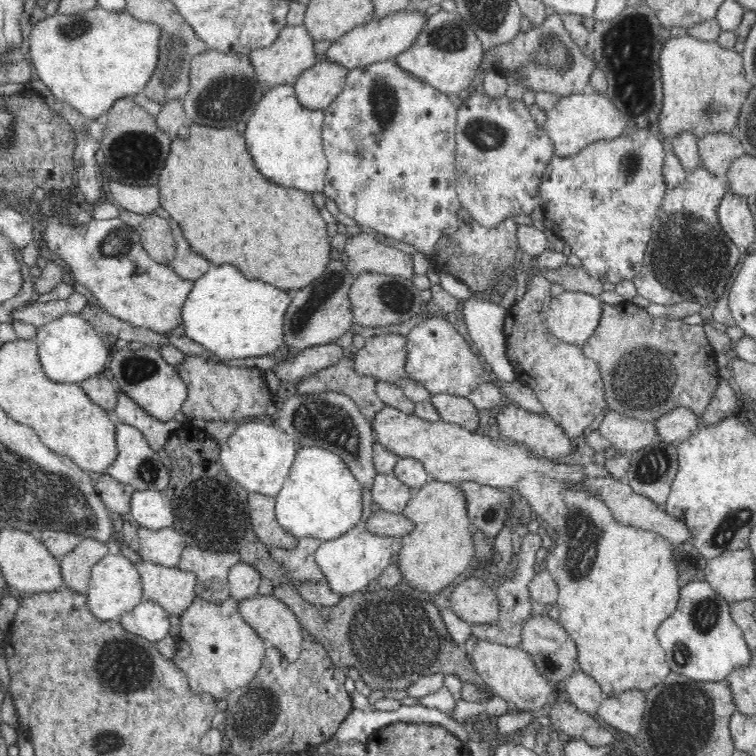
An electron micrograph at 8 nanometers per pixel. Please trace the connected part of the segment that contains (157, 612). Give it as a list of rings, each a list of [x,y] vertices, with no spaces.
[[[143,600],[132,610],[120,616],[118,622],[128,633],[138,635],[147,641],[157,643],[169,635],[169,614],[156,602]]]

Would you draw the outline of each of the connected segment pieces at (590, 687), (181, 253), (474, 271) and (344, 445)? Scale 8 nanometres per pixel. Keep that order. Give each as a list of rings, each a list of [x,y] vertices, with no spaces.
[[[578,670],[567,677],[560,685],[559,691],[566,692],[571,704],[588,715],[596,715],[605,697],[596,679]]]
[[[171,218],[168,223],[170,223],[172,237],[176,243],[175,258],[170,266],[176,271],[176,274],[184,279],[190,279],[190,281],[198,280],[202,274],[208,272],[208,268],[212,264],[202,255],[190,249],[190,243],[186,241],[181,227],[174,219]]]
[[[462,208],[458,215],[459,230],[449,238],[436,242],[435,263],[439,270],[465,282],[472,291],[484,292],[507,269],[518,250],[515,219],[506,219],[490,229],[480,226],[468,211]]]
[[[336,391],[309,395],[296,394],[286,400],[273,419],[299,446],[314,446],[330,451],[344,461],[362,488],[372,489],[375,470],[372,424],[350,397]]]

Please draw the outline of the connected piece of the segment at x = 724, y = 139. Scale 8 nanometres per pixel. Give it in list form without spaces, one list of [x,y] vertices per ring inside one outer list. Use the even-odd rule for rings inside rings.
[[[706,133],[697,142],[702,167],[716,176],[724,176],[732,161],[745,154],[744,146],[734,133]]]

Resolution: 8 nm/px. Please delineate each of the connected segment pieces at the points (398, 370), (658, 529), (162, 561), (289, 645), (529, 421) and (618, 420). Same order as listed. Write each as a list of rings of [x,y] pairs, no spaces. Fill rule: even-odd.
[[[398,333],[373,336],[366,339],[360,350],[354,350],[354,369],[378,381],[394,383],[406,372],[406,336]]]
[[[611,477],[586,478],[578,483],[581,484],[583,490],[587,490],[587,492],[595,494],[597,498],[605,500],[612,515],[620,523],[624,523],[624,525],[630,524],[633,527],[658,533],[673,544],[692,541],[692,531],[690,531],[690,527],[684,523],[683,519],[668,515],[663,506],[655,504],[650,498],[642,494],[637,494],[628,484],[623,484],[622,481]]]
[[[138,526],[138,537],[143,561],[169,568],[178,567],[187,544],[173,527],[150,530]]]
[[[258,595],[248,599],[242,599],[238,601],[238,611],[246,619],[246,623],[254,627],[254,631],[258,633],[258,636],[262,638],[262,641],[267,646],[278,648],[280,653],[288,661],[297,660],[298,656],[300,656],[302,642],[304,642],[307,635],[302,630],[294,611],[282,599],[274,597],[274,595]]]
[[[505,400],[505,406],[497,414],[496,420],[501,438],[519,445],[524,444],[535,455],[552,460],[574,454],[575,448],[571,444],[571,439],[550,415],[530,412]]]
[[[609,409],[601,419],[598,431],[610,441],[614,453],[634,454],[658,439],[653,422],[644,422]]]

